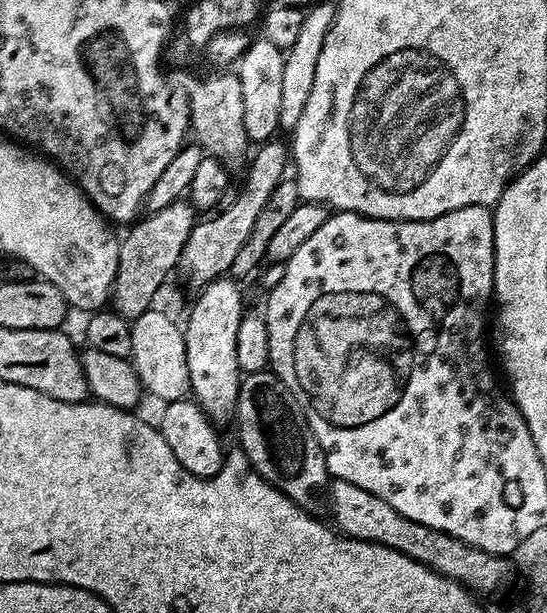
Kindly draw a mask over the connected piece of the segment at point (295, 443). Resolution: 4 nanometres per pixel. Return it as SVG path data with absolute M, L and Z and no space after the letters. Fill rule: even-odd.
M266 368L246 373L237 393L237 434L241 437L240 449L253 466L252 473L258 479L267 480L279 492L283 492L296 506L312 507L317 497L331 481L327 460L319 440L311 432L305 413L299 408L295 396L279 380L272 369Z

